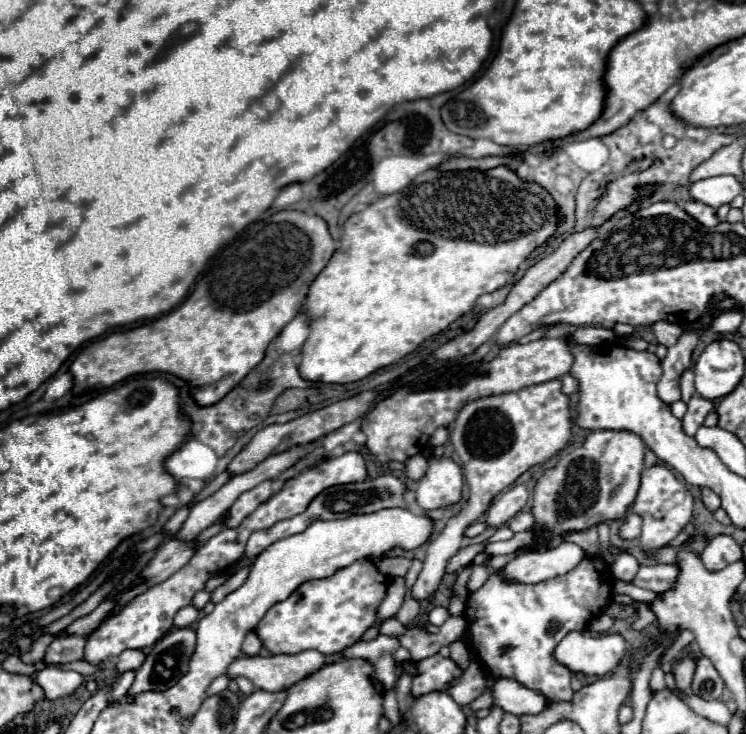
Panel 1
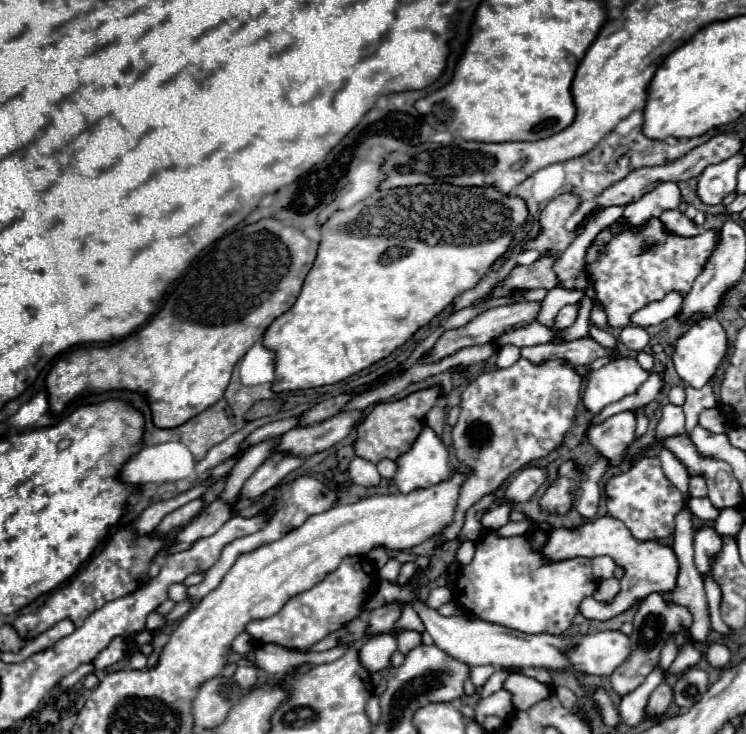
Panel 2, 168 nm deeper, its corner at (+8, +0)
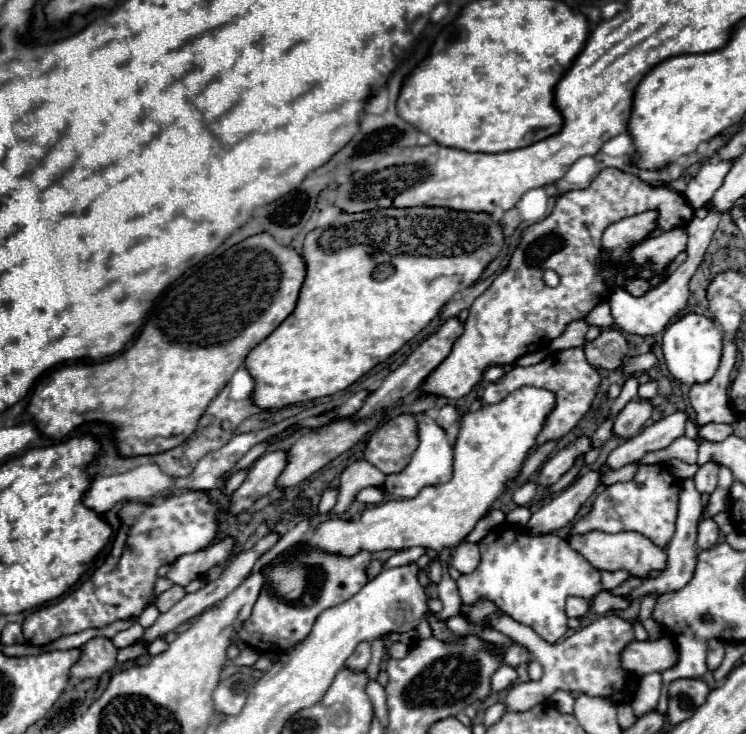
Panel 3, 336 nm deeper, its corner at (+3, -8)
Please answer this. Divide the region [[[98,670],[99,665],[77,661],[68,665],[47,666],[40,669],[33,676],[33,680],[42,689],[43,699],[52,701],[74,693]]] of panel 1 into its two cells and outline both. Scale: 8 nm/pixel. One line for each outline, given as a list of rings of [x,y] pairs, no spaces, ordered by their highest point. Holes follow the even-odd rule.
[[[77,661],[77,663],[71,663],[68,665],[59,665],[59,668],[79,672],[82,677],[90,679],[91,676],[99,670],[99,665],[93,665],[85,661]]]
[[[47,666],[40,669],[33,680],[42,689],[43,699],[52,701],[74,693],[86,678],[79,672],[61,669],[59,666]]]

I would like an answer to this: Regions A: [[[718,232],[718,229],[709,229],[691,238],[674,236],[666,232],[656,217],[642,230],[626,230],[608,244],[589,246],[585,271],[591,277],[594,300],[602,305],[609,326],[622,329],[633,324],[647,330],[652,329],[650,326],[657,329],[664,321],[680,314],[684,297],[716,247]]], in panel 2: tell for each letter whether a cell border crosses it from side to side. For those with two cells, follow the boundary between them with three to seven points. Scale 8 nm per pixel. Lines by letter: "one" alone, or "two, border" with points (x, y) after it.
A: two, border (685, 296), (679, 291), (670, 290), (660, 299), (640, 307), (629, 318), (631, 323)

